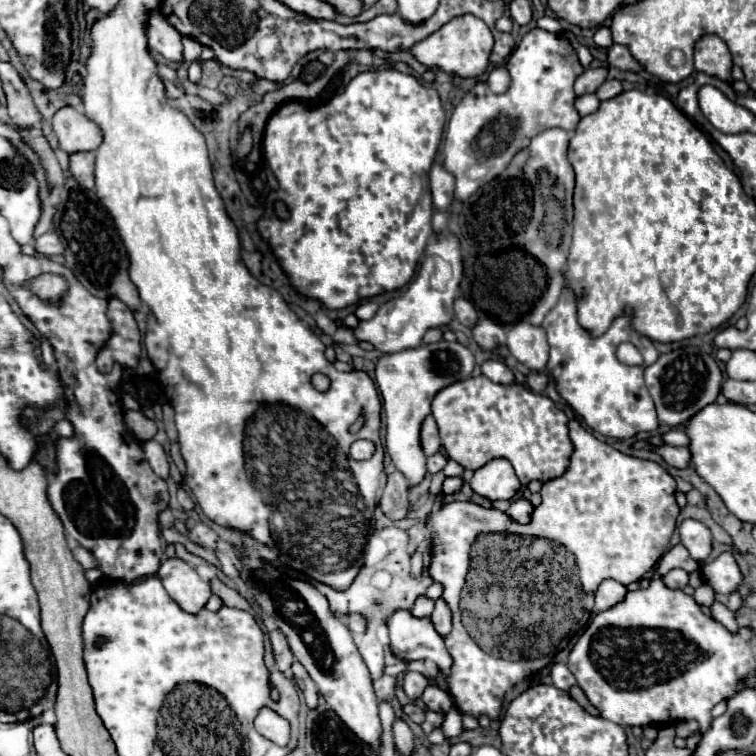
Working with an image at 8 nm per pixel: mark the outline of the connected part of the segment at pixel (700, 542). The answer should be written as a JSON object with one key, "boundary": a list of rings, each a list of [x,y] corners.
{"boundary":[[[684,519],[680,525],[680,537],[684,547],[690,551],[690,555],[700,563],[704,561],[712,551],[712,531],[696,521],[696,519]]]}

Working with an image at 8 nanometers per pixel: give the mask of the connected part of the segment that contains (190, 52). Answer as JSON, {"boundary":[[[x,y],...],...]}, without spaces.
{"boundary":[[[184,37],[182,41],[184,41],[184,61],[186,61],[186,63],[192,63],[194,59],[200,57],[200,53],[202,53],[202,45],[196,43],[196,41],[190,39],[190,37]]]}

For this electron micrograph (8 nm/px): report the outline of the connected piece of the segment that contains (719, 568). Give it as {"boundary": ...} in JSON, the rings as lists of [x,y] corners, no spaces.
{"boundary":[[[720,553],[712,563],[702,563],[700,573],[702,579],[722,595],[730,595],[742,585],[742,573],[732,553]]]}

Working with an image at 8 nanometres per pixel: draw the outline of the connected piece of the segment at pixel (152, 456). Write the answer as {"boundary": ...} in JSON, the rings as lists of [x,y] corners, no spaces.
{"boundary":[[[154,439],[146,441],[144,443],[144,455],[146,455],[146,461],[150,463],[150,467],[154,469],[154,473],[160,479],[168,479],[168,457],[166,457],[164,449],[160,447],[160,443],[156,443]]]}

